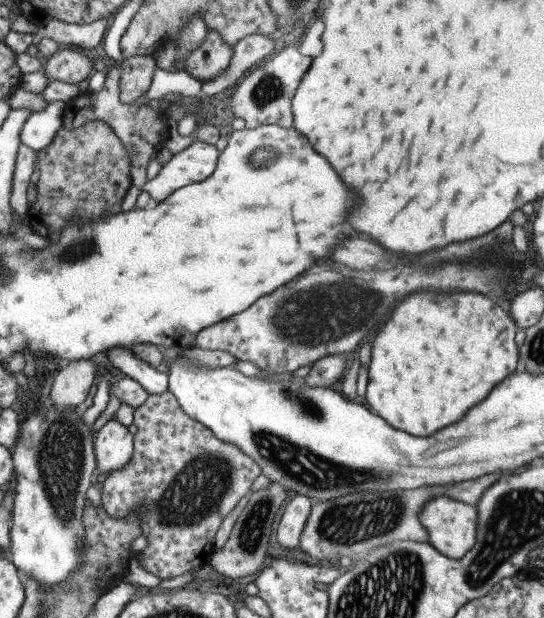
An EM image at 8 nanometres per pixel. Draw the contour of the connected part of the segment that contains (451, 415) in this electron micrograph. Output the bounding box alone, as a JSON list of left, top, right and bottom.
[364,292,519,436]

